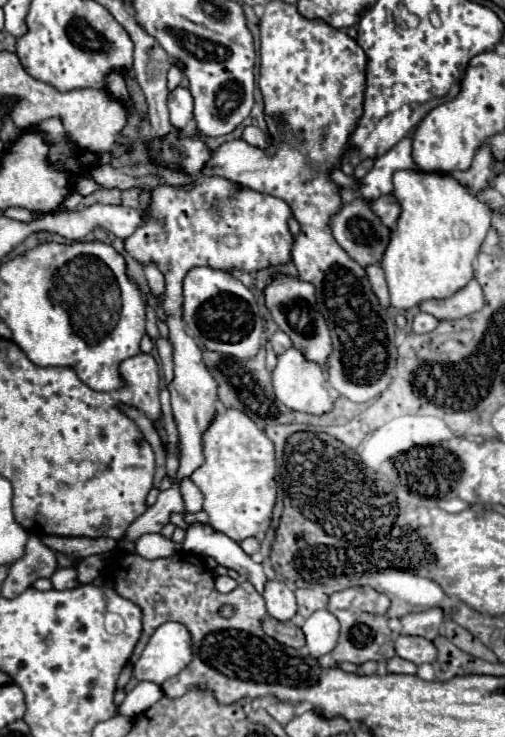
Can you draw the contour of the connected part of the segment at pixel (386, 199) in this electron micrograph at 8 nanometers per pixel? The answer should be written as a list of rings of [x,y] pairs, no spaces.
[[[392,194],[388,196],[382,196],[378,200],[372,200],[370,202],[372,210],[382,218],[382,222],[388,226],[388,228],[396,228],[396,218],[400,216],[400,204],[396,202],[396,198]]]

